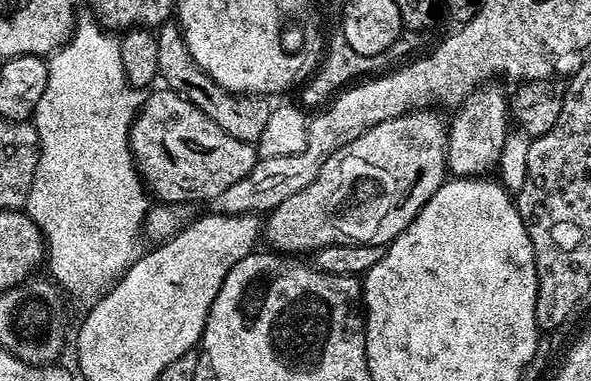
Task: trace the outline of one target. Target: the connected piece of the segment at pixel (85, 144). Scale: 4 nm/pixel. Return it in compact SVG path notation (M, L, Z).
M87 17L77 21L72 37L48 62L46 92L42 92L34 115L40 155L26 213L44 235L46 266L52 269L51 277L74 297L95 300L104 297L140 257L144 217L148 215L150 201L128 147L128 133L142 105L141 91L129 84L122 72L119 41L105 32L95 17Z

